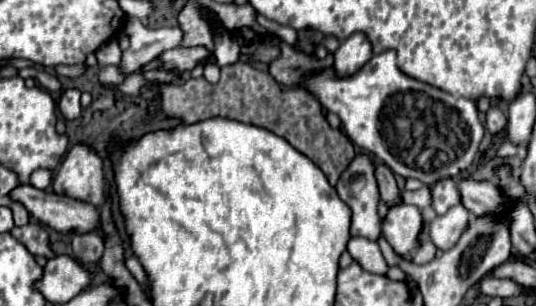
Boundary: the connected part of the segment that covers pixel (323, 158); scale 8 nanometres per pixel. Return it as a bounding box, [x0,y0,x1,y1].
[152,60,354,184]

